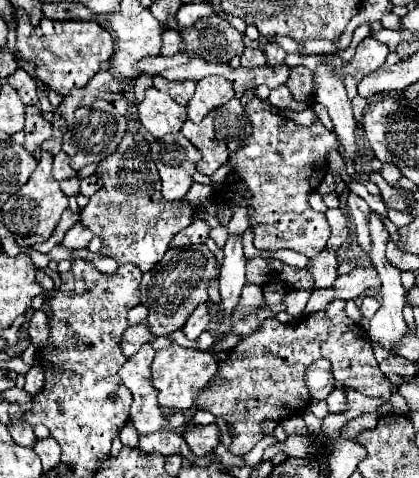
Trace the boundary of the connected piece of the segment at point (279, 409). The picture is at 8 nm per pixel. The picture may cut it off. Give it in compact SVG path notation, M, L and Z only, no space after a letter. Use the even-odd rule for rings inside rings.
M334 300L328 305L328 311L302 317L292 325L266 319L258 331L242 337L228 353L228 359L220 363L214 383L196 397L196 405L232 423L232 453L248 453L264 437L262 427L266 421L280 423L288 415L298 415L310 405L312 397L304 385L304 371L318 357L330 361L335 379L342 381L344 387L356 389L366 397L390 401L392 383L378 369L366 331L346 315L345 301Z

